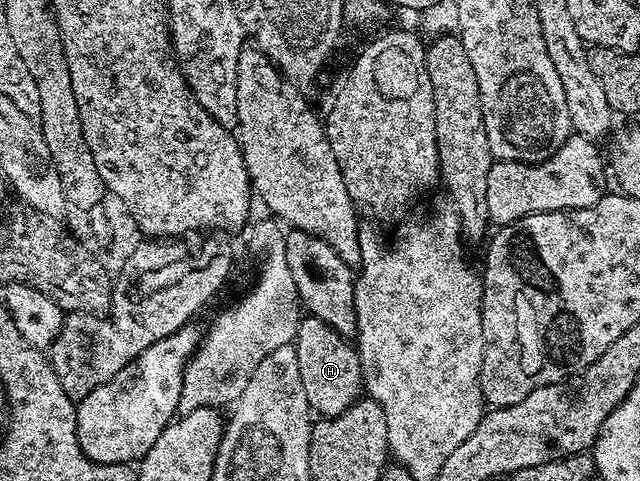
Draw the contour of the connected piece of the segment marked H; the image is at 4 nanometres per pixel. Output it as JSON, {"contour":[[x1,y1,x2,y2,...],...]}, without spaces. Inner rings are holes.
{"contour":[[310,316,300,317,293,345,297,352,297,369,301,371,301,388,305,388,305,396,316,415,329,418,337,416,341,412,345,412,345,408,358,402,364,393,363,369,359,351,352,343,350,346,347,342,350,341,344,335,338,334,329,324,325,324,325,320]]}

